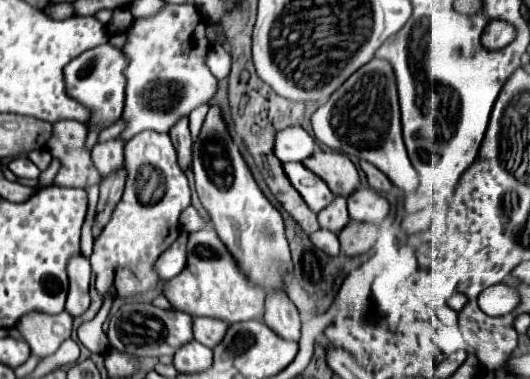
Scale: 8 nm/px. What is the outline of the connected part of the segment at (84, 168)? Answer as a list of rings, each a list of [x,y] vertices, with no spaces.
[[[60,120],[54,122],[52,128],[54,132],[46,142],[46,150],[62,162],[62,168],[54,178],[54,184],[72,188],[100,184],[98,170],[92,164],[90,152],[84,148],[86,126],[78,120]]]

